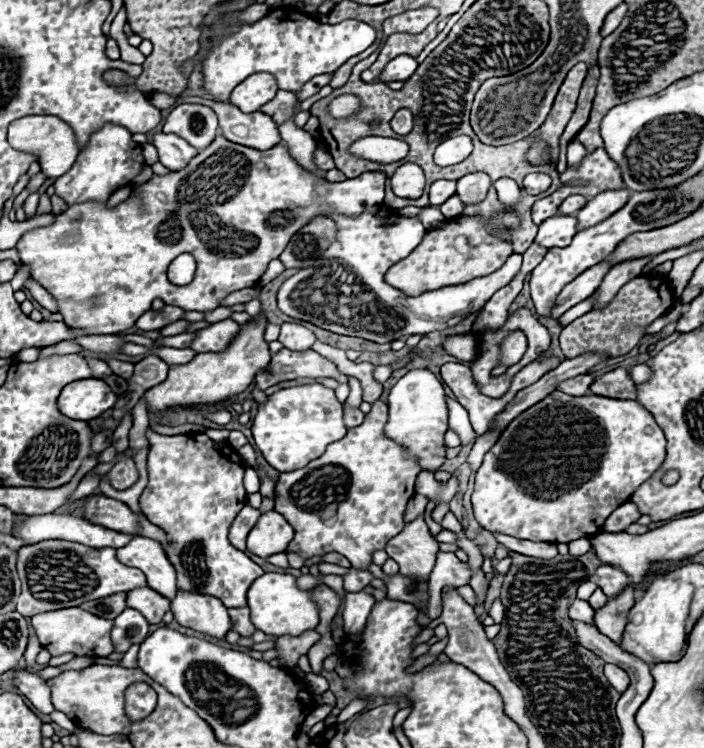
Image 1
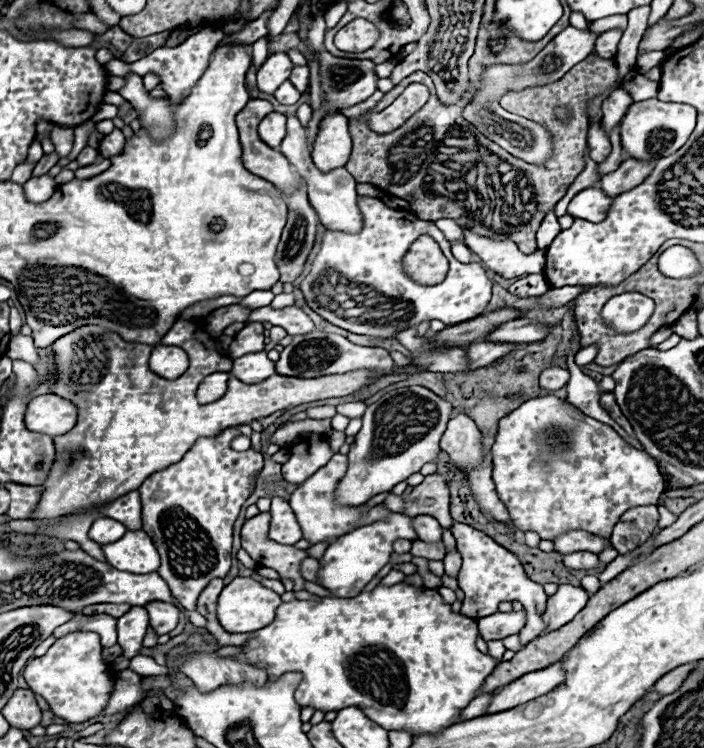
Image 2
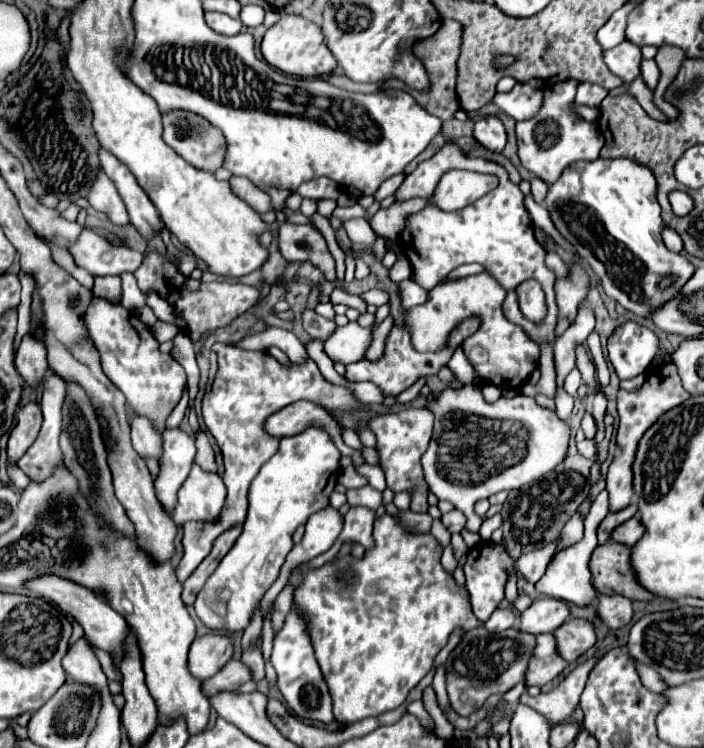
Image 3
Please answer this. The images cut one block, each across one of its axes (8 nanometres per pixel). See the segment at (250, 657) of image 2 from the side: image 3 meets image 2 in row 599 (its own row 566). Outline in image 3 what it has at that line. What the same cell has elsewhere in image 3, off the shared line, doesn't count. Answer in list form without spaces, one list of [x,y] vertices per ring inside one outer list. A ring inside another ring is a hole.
[[[384,514],[374,522],[374,540],[376,546],[366,550],[362,560],[346,556],[338,564],[324,564],[322,568],[308,570],[304,582],[294,592],[294,604],[310,620],[312,646],[328,684],[334,720],[338,724],[354,724],[398,708],[406,700],[408,692],[430,672],[432,662],[438,650],[446,646],[450,632],[456,626],[472,630],[480,624],[470,610],[468,592],[444,572],[440,564],[442,550],[434,536],[406,534],[398,526],[396,518]],[[342,568],[350,568],[354,574],[354,582],[350,586],[344,586],[336,578]]]

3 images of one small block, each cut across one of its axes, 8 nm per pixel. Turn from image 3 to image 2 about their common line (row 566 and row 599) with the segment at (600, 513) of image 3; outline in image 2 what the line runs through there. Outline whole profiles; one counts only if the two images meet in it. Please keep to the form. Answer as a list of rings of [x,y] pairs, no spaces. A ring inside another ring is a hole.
[[[560,584],[558,592],[548,598],[546,610],[542,614],[542,620],[546,622],[546,628],[544,628],[542,634],[558,630],[566,622],[570,622],[586,606],[588,598],[590,596],[586,594],[586,590],[582,590],[578,586]]]

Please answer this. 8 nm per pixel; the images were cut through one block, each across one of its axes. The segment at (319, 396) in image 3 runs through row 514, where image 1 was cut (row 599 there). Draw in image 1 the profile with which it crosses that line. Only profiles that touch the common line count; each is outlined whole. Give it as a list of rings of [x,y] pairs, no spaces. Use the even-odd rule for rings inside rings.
[[[152,430],[146,432],[150,440],[148,452],[148,486],[140,496],[140,508],[146,518],[164,530],[168,540],[168,560],[178,576],[178,590],[212,594],[226,606],[246,606],[246,592],[250,584],[262,576],[262,568],[254,564],[244,552],[236,550],[228,540],[230,522],[234,522],[238,510],[246,506],[246,490],[242,484],[244,464],[242,458],[230,448],[228,442],[212,442],[206,434],[176,434],[162,436]]]

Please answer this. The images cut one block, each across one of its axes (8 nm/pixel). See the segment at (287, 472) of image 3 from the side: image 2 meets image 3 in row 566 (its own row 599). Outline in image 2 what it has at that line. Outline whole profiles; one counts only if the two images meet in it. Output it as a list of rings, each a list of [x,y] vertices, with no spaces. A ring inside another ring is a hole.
[[[234,578],[228,586],[224,586],[218,604],[216,604],[216,614],[218,614],[218,622],[222,624],[222,628],[226,632],[232,634],[244,634],[244,632],[254,632],[258,628],[268,626],[274,616],[276,616],[276,608],[282,604],[280,596],[268,588],[264,588],[260,582],[252,580],[252,578]]]

